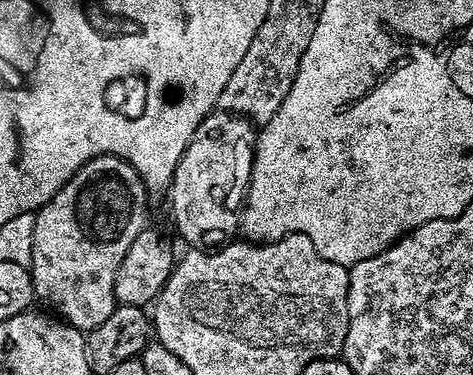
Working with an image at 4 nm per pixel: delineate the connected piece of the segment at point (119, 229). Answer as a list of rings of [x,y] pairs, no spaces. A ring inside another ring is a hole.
[[[102,155],[81,165],[73,178],[46,205],[34,212],[33,257],[29,270],[36,300],[44,299],[58,318],[84,333],[97,329],[101,321],[107,320],[117,306],[113,293],[117,269],[121,269],[129,245],[133,245],[139,234],[149,227],[147,198],[146,185],[139,180],[133,165],[121,157]]]

